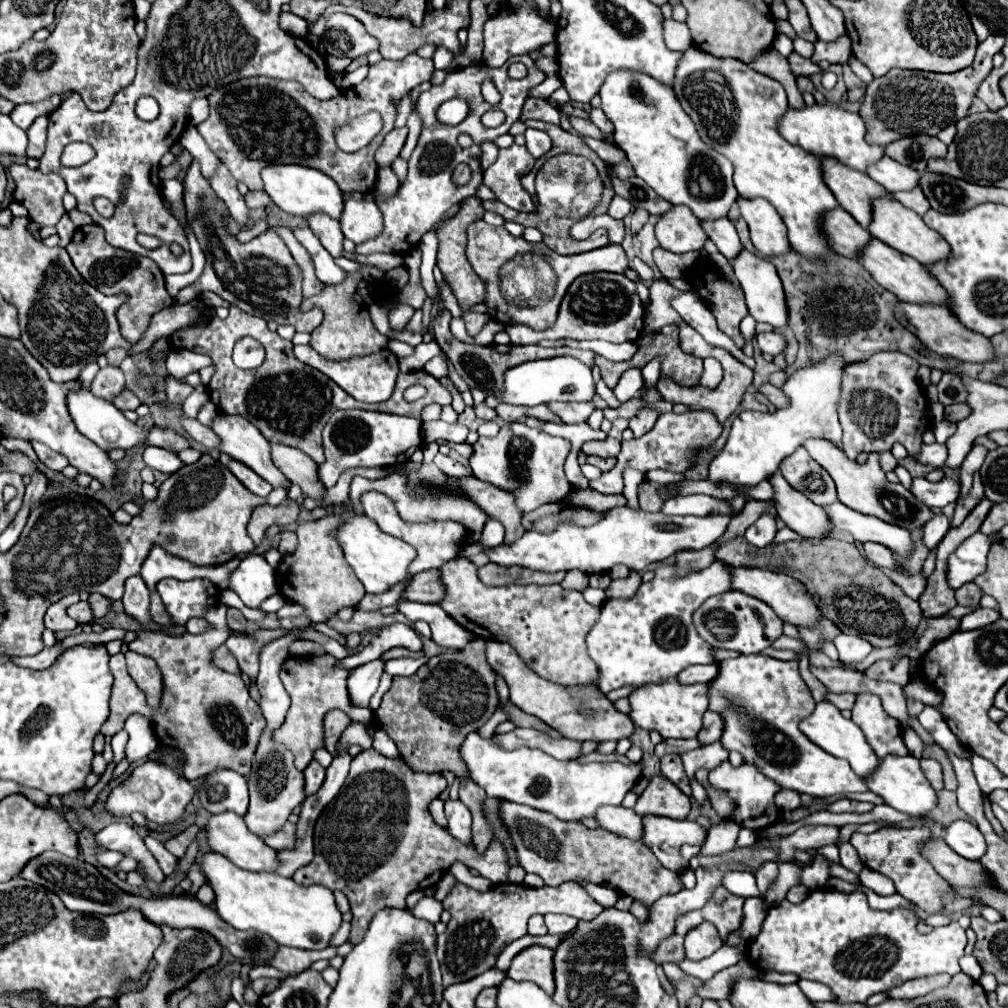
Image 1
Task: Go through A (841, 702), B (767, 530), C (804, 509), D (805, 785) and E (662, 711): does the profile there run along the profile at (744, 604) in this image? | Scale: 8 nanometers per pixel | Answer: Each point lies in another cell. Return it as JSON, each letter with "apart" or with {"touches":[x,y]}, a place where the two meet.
{"A":"apart","B":"apart","C":"apart","D":{"touches":[750,654]},"E":"apart"}

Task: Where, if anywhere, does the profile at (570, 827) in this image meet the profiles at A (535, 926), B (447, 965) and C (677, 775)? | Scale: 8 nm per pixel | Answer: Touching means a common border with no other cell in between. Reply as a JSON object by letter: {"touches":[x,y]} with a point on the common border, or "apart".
{"A":"apart","B":{"touches":[558,884]},"C":"apart"}

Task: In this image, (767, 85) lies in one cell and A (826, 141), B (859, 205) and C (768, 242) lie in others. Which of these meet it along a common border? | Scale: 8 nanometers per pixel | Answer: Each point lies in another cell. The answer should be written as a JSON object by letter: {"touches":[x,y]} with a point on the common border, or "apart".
{"A":{"touches":[788,140]},"B":{"touches":[825,183]},"C":{"touches":[775,210]}}

